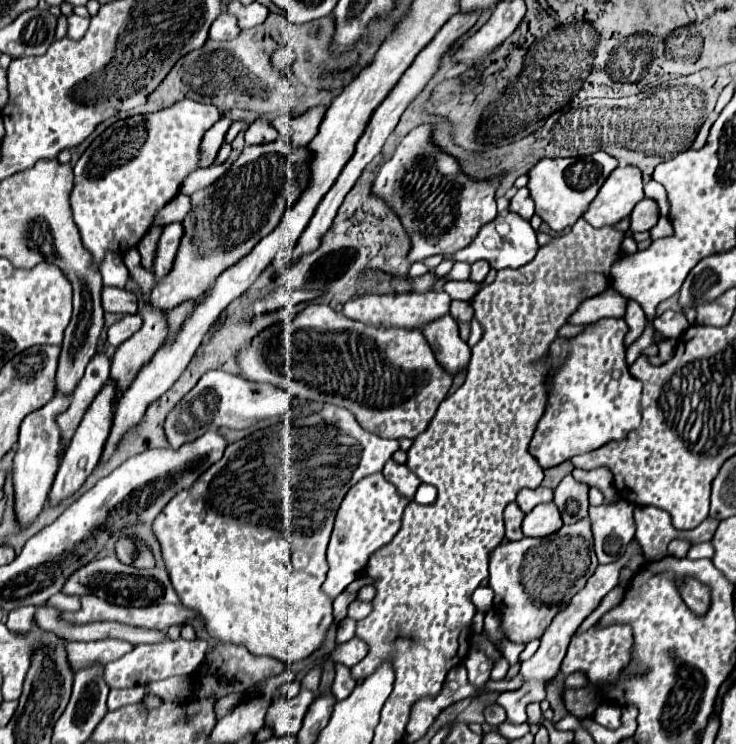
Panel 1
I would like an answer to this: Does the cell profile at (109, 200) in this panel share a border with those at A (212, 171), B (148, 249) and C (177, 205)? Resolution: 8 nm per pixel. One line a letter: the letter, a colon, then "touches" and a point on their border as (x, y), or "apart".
A: touches (185, 177)
B: touches (143, 236)
C: touches (161, 208)

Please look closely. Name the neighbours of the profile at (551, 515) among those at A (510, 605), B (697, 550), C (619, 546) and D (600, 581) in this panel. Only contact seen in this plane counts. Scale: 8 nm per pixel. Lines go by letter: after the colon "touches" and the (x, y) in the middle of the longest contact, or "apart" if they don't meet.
A: touches (544, 535)
B: apart
C: apart
D: apart

